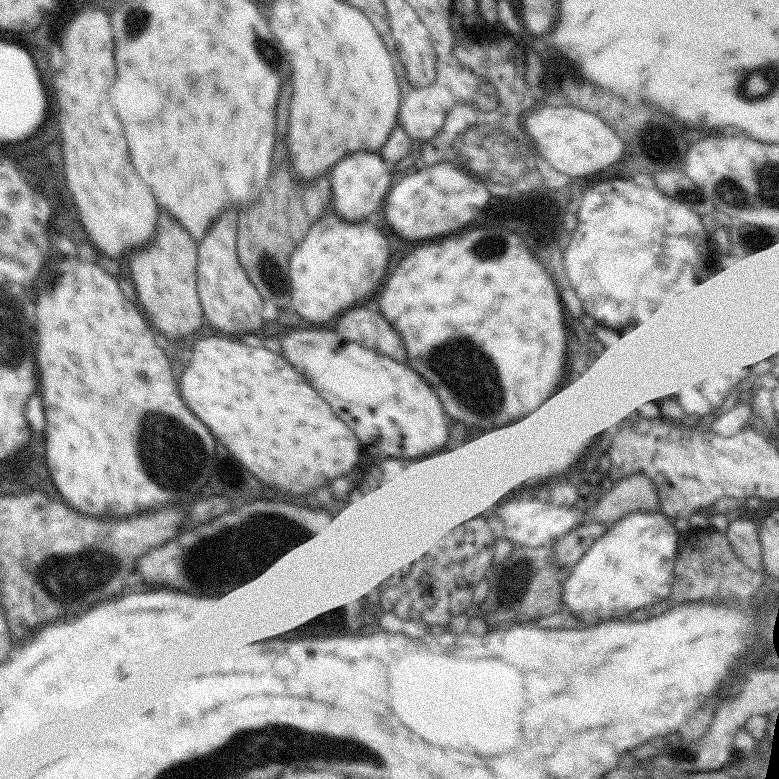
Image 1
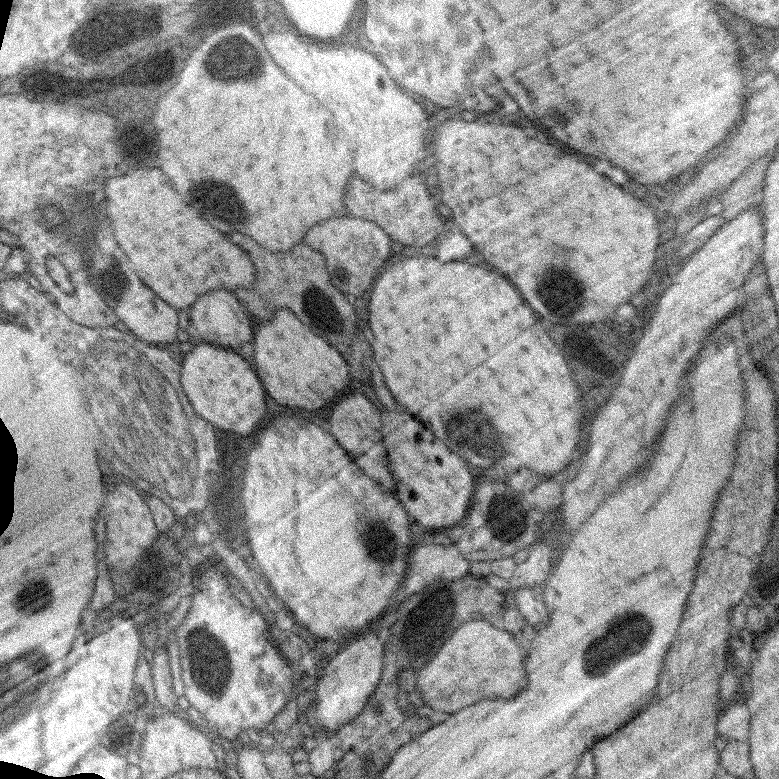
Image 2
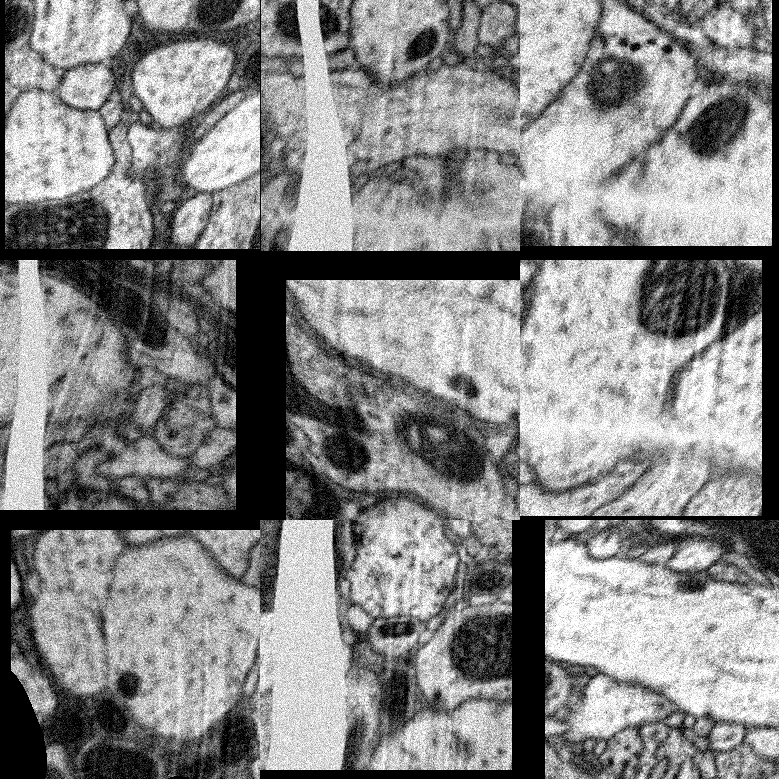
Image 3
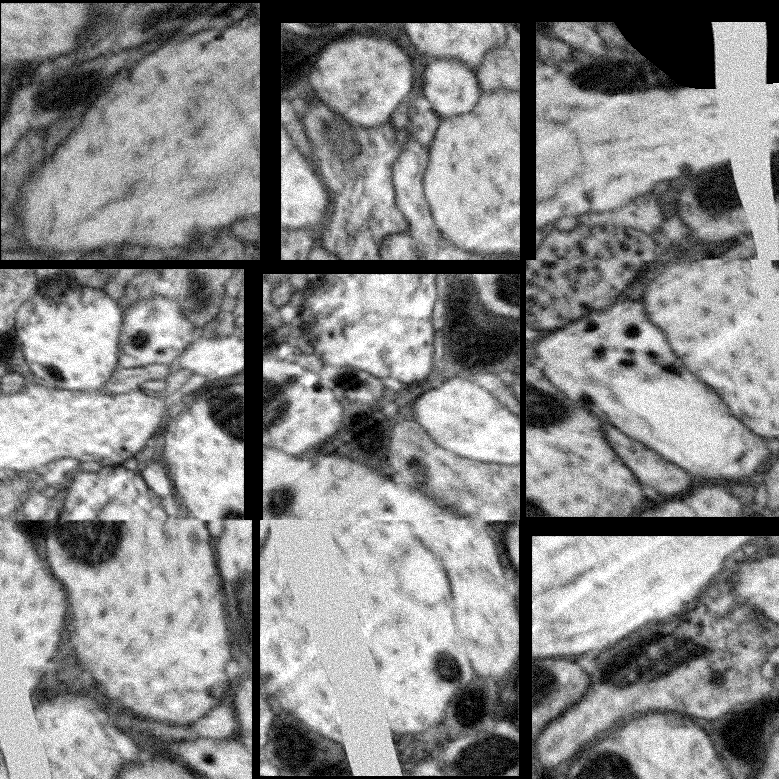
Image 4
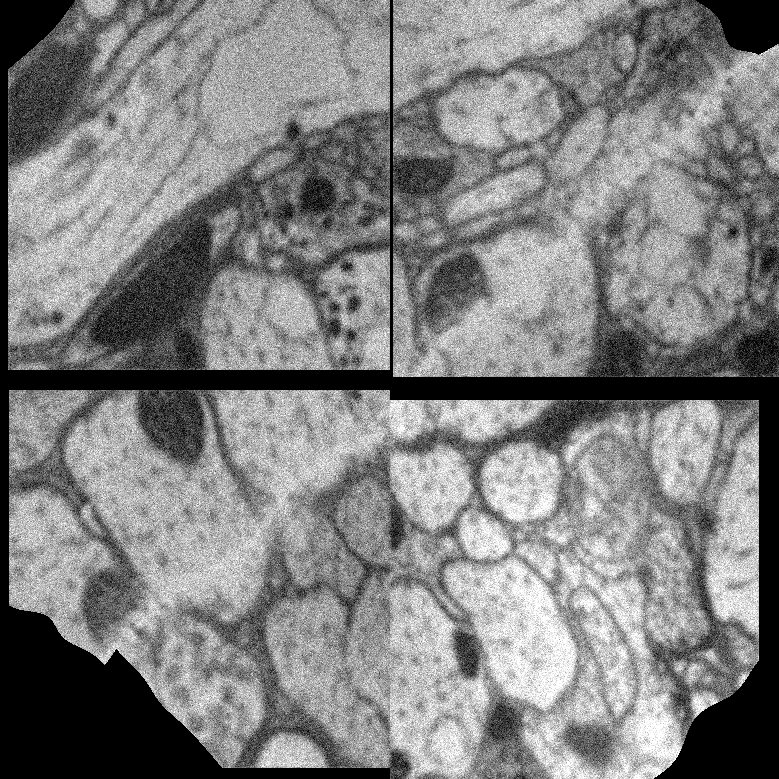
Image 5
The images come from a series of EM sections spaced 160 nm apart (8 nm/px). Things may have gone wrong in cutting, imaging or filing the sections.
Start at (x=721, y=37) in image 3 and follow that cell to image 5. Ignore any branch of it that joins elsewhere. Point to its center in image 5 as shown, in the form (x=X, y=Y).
(x=500, y=192)

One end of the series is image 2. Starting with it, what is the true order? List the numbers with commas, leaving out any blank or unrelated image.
2, 5, 1, 4, 3

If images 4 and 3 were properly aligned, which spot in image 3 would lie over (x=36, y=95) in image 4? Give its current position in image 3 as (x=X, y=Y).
(x=203, y=353)

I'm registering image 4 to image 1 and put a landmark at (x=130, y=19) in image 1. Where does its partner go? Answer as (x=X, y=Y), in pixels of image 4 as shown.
(x=450, y=659)

